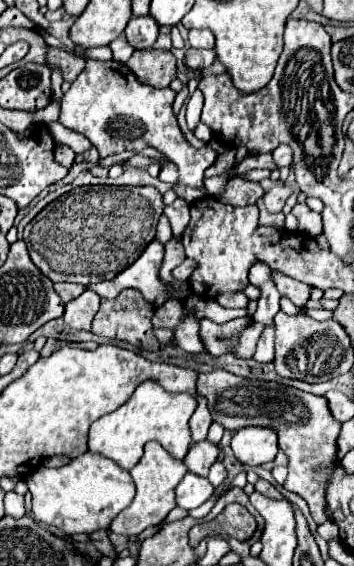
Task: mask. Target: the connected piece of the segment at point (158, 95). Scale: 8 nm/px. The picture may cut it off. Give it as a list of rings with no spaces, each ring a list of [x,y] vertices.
[[[88,60],[86,68],[78,74],[70,90],[62,96],[62,110],[58,122],[64,128],[86,136],[98,148],[100,158],[124,150],[138,152],[142,146],[152,146],[166,154],[166,158],[178,166],[178,170],[182,172],[182,184],[202,188],[202,174],[208,166],[214,164],[216,152],[208,144],[198,150],[186,142],[172,112],[174,98],[176,92],[170,88],[158,90],[140,84],[136,76],[126,68],[126,64],[116,62],[114,70],[108,62]]]

